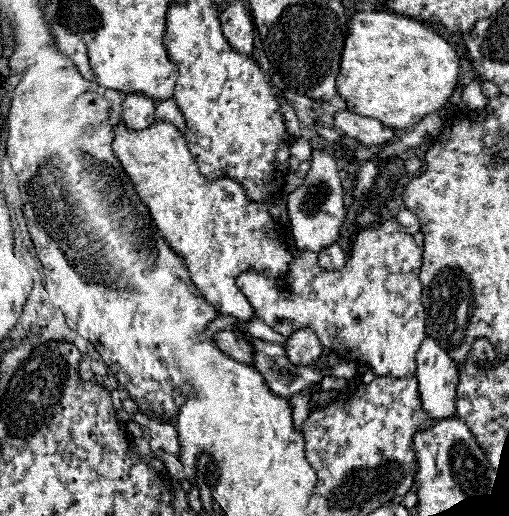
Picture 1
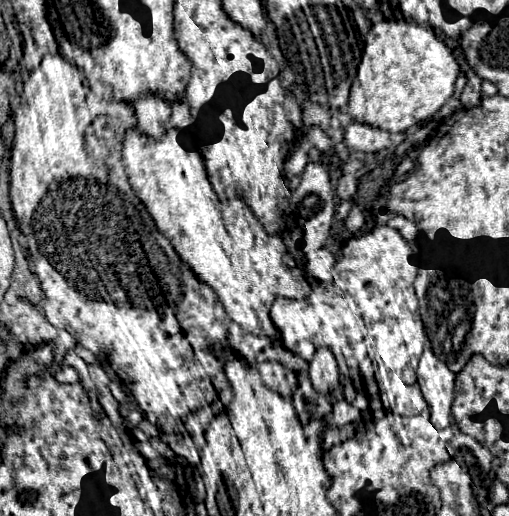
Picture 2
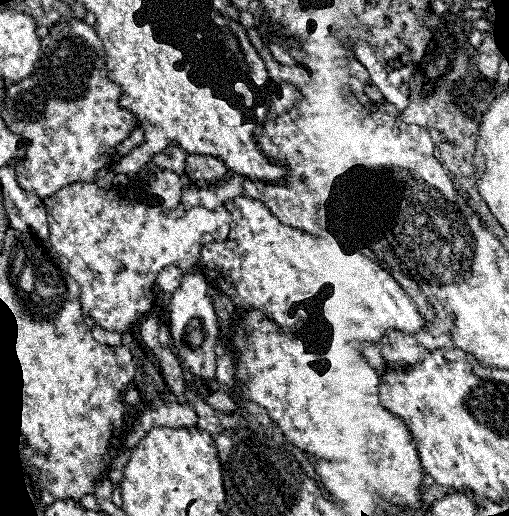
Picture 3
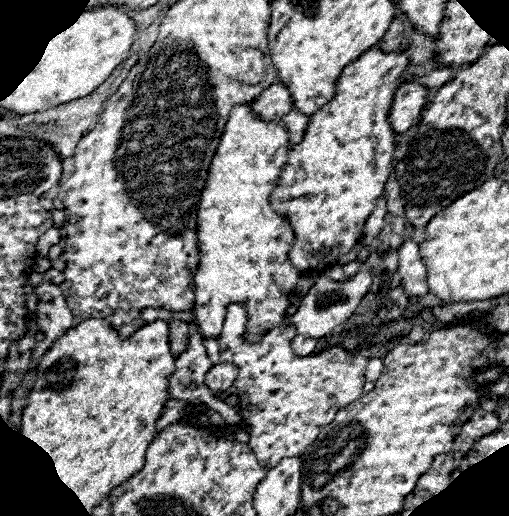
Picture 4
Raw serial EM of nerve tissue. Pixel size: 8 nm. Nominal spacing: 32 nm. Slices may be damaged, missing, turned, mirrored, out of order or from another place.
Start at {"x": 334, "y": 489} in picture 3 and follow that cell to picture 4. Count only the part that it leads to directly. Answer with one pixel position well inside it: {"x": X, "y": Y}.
{"x": 408, "y": 102}

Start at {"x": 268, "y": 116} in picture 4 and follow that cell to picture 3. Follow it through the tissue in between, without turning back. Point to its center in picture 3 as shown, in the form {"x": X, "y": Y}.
{"x": 400, "y": 350}

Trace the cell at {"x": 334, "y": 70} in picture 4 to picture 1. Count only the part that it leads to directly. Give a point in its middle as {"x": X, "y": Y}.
{"x": 108, "y": 21}

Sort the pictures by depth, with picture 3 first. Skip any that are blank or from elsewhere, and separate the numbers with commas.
3, 2, 1, 4

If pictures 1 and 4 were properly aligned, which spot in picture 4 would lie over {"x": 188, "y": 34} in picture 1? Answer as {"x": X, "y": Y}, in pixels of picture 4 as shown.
{"x": 369, "y": 75}

